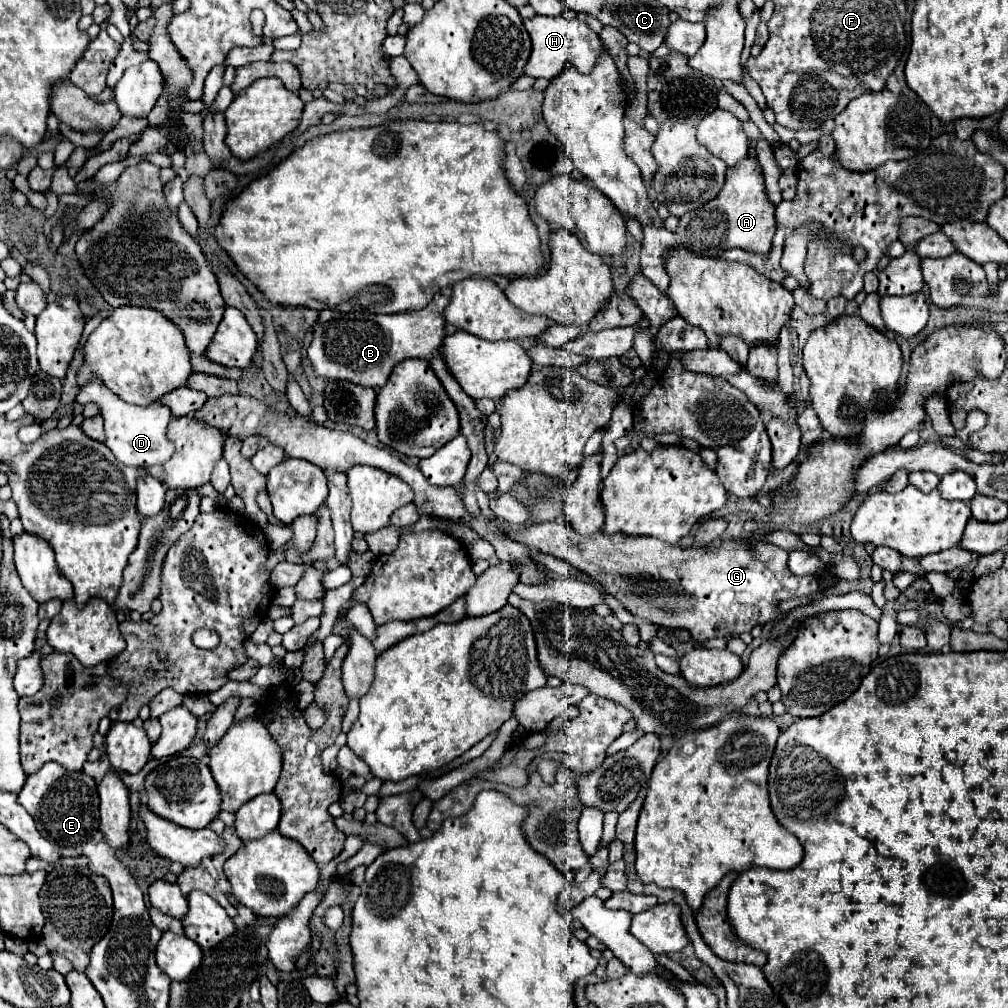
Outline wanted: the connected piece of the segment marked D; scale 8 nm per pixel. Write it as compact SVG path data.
M96 379L78 393L76 401L82 405L88 401L100 405L104 417L104 429L106 429L106 445L110 447L110 451L116 455L120 463L130 467L152 467L152 465L164 465L168 457L174 455L174 445L166 437L166 429L172 413L168 413L168 409L160 405L160 401L148 407L128 405L120 401L120 397L114 397L114 393L108 393L108 389L104 389L104 385Z

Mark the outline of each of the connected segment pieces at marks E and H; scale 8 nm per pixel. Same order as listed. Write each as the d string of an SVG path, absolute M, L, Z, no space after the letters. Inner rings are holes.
M46 763L40 771L28 775L18 803L32 815L40 835L60 847L80 849L84 843L98 835L98 791L92 777L82 771L66 771L58 763Z
M534 15L530 19L524 19L524 27L530 33L532 39L532 53L526 63L524 73L538 79L554 79L564 71L568 63L572 63L580 73L590 73L592 65L596 63L596 57L600 53L602 41L600 37L580 19L566 19L566 17L546 17L546 15Z

